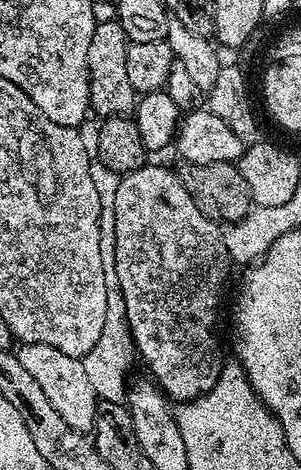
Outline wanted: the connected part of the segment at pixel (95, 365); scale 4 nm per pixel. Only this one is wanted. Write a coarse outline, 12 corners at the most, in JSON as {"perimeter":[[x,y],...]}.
{"perimeter":[[90,161],[100,201],[106,324],[82,359],[97,399],[123,403],[134,359],[116,271],[114,196],[121,175]]}

